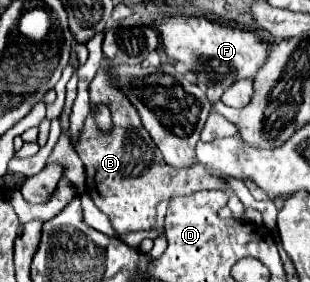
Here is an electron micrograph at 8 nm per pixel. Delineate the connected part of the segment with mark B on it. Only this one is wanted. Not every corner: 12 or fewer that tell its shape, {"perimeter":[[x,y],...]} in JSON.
{"perimeter":[[111,63],[89,85],[75,149],[87,193],[117,235],[151,231],[163,199],[231,187],[199,163],[161,159]]}

